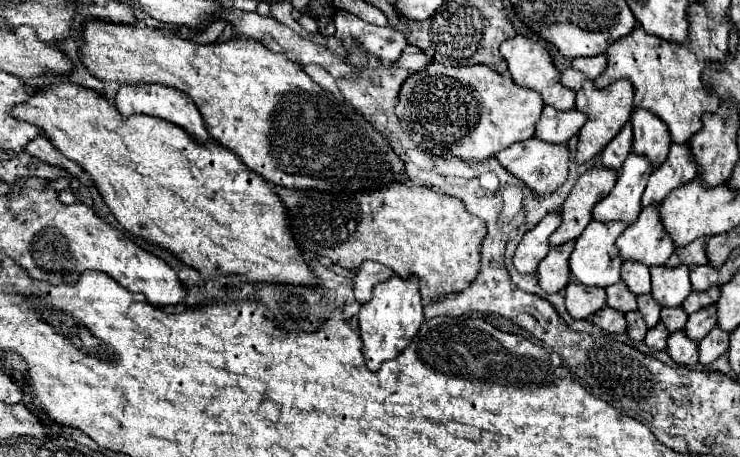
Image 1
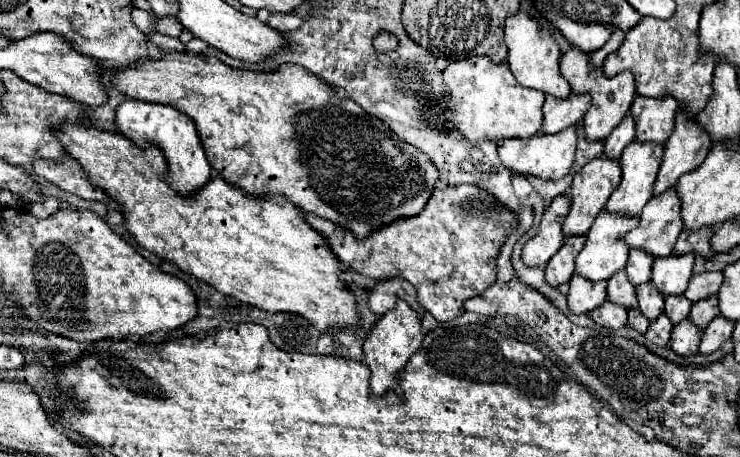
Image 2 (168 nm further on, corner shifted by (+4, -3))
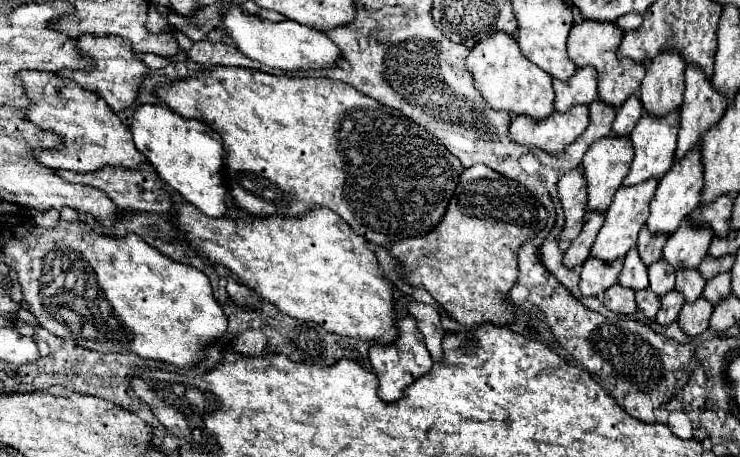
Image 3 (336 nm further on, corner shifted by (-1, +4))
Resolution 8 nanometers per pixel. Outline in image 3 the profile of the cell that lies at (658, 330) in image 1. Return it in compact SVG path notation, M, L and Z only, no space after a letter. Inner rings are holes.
M672 289L670 293L666 293L666 297L662 297L662 307L656 315L656 321L660 325L670 325L672 321L678 319L678 313L684 305L684 297L682 293L676 293L676 289Z

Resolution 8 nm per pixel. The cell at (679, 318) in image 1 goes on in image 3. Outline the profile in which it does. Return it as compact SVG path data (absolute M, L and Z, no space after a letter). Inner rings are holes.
M680 269L676 273L676 289L684 295L686 301L696 301L702 295L706 279L698 275L698 269Z

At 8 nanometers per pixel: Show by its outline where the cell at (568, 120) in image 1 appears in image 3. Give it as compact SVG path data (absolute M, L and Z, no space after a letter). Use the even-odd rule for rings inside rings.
M594 67L578 69L570 81L554 79L554 91L556 91L554 107L562 113L574 105L590 105L598 97L596 85L598 75Z

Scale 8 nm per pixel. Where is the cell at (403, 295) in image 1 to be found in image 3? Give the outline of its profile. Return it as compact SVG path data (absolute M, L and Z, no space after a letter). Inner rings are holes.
M404 317L398 321L398 335L400 339L394 343L394 345L372 345L370 347L370 353L368 353L368 359L372 363L372 371L376 373L378 377L378 383L380 383L380 389L378 389L378 395L382 401L386 403L394 403L398 399L402 399L404 395L404 389L414 383L418 377L426 375L428 369L432 367L432 359L430 359L430 353L424 345L424 337L422 333L418 331L416 327L416 321L414 317Z

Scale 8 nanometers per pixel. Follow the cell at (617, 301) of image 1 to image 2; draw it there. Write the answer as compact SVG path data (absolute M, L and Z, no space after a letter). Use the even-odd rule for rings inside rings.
M625 270L617 272L607 286L607 298L615 304L621 304L625 308L637 308L637 296L635 296L635 286L627 280Z

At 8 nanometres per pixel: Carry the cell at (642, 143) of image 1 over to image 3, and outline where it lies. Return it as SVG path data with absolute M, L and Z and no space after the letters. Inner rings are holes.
M660 53L650 61L640 87L640 101L652 115L666 115L682 105L684 69L680 53Z

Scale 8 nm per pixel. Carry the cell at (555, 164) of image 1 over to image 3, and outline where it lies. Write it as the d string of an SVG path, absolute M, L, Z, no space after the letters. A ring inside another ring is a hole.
M576 105L566 113L554 111L546 121L530 121L530 117L514 117L510 123L510 139L518 145L538 147L548 153L562 153L568 143L588 127L588 107Z

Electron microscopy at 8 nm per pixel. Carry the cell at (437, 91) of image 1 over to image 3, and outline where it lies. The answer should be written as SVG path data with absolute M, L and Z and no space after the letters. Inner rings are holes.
M492 33L472 49L466 61L468 71L474 75L476 89L484 95L490 107L504 109L512 115L530 115L534 119L544 119L554 111L552 77L522 57L512 35Z

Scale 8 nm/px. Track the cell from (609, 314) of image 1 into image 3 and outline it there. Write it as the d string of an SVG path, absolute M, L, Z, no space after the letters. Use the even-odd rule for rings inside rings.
M612 285L610 289L606 289L602 293L602 303L614 311L614 313L634 313L636 311L636 299L634 299L634 291L626 289L622 285Z

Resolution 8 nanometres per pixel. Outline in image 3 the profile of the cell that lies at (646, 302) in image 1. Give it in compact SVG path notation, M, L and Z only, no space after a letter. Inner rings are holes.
M656 261L654 265L648 267L650 273L650 289L662 297L666 295L670 289L674 289L674 279L676 279L676 271L668 261Z

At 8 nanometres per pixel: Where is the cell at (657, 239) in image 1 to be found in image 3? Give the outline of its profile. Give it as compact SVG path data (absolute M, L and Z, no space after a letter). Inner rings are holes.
M690 149L678 165L670 167L670 173L662 177L662 181L656 187L656 195L650 201L650 217L646 221L648 229L654 233L674 233L680 225L680 221L690 215L690 211L700 203L700 193L702 193L702 157L698 149Z

